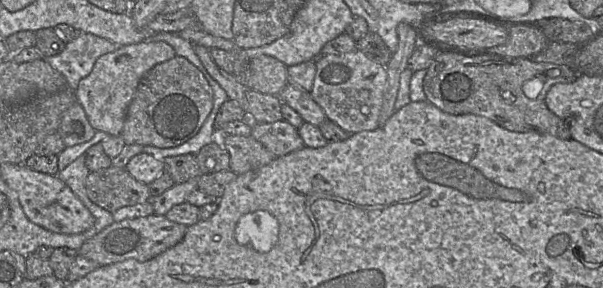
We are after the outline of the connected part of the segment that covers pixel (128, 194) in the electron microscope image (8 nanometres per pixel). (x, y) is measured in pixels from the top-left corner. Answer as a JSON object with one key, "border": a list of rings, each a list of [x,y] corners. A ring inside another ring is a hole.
{"border":[[[110,166],[90,172],[86,179],[88,197],[112,214],[126,206],[151,200],[148,184],[136,180],[126,168]]]}

